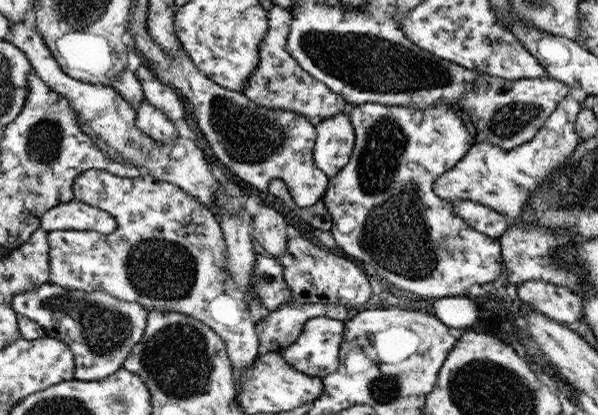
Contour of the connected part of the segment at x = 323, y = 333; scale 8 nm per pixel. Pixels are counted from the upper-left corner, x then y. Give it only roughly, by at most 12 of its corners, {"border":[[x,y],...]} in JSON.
{"border":[[312,318],[280,353],[324,378],[342,360],[343,321]]}

